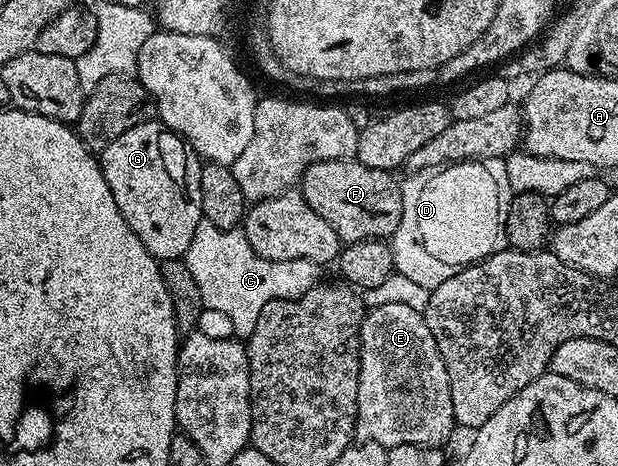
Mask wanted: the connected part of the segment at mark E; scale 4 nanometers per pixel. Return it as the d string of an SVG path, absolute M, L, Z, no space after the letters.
M381 302L378 306L370 305L365 312L365 319L359 332L359 400L357 401L357 429L356 437L362 442L374 442L386 448L399 444L415 444L416 446L444 447L444 442L455 431L453 409L451 408L451 388L447 368L443 364L443 356L435 344L435 336L431 336L431 328L427 328L425 315L420 309L408 306L405 302Z

